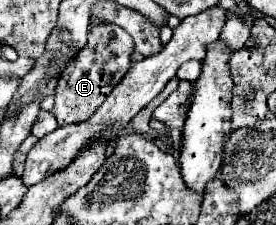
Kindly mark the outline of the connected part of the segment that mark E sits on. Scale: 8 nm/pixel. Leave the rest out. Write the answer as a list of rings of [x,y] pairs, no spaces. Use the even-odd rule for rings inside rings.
[[[107,22],[93,24],[83,52],[79,52],[75,64],[71,64],[71,68],[67,68],[67,72],[63,72],[63,76],[57,80],[55,106],[51,112],[55,114],[59,126],[87,120],[99,108],[99,104],[103,104],[113,86],[123,78],[123,72],[127,72],[131,66],[131,56],[133,40],[123,28]]]

